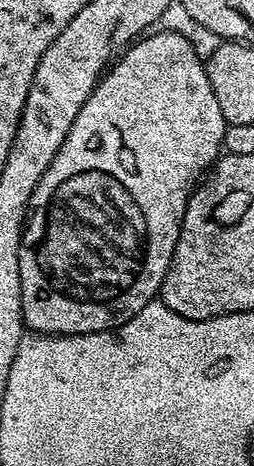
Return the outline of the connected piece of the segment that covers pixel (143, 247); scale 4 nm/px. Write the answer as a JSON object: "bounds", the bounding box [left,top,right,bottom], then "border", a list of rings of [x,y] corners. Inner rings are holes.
{"bounds":[18,32,227,337],"border":[[[154,32],[143,36],[137,43],[131,44],[117,58],[118,66],[116,66],[116,61],[113,68],[99,80],[92,95],[84,103],[80,115],[76,115],[64,139],[62,150],[54,156],[48,171],[44,171],[40,183],[34,188],[34,194],[30,196],[31,206],[22,227],[22,246],[18,252],[18,258],[20,259],[20,287],[22,288],[22,323],[31,334],[71,337],[81,333],[104,333],[119,329],[124,323],[132,320],[148,302],[155,300],[159,296],[162,281],[166,278],[166,272],[178,242],[188,199],[199,182],[203,180],[204,174],[220,156],[227,123],[220,111],[220,103],[216,103],[216,95],[212,91],[212,83],[206,74],[203,58],[199,57],[192,43],[188,43],[188,39],[175,33]]]}

